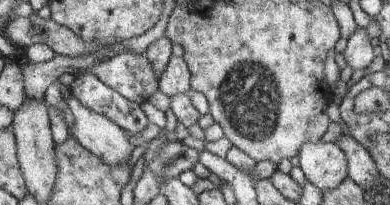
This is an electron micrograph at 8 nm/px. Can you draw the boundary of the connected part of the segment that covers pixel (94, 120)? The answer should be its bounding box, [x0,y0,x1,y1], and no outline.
[66,96,133,165]

